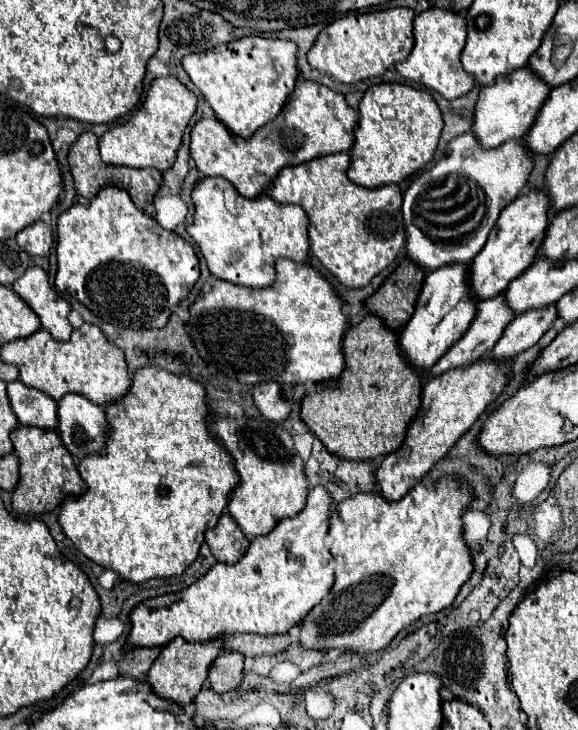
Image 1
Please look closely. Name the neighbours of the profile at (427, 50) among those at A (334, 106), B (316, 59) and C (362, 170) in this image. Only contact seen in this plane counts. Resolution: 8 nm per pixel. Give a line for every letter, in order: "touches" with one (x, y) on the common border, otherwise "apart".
A: apart
B: touches (413, 40)
C: touches (420, 87)

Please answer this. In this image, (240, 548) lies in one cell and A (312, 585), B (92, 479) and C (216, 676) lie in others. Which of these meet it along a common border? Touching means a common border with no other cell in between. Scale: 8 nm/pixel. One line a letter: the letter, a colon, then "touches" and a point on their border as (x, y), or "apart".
A: touches (239, 559)
B: touches (214, 526)
C: apart

